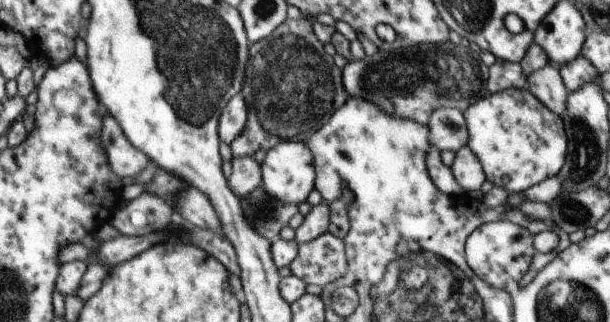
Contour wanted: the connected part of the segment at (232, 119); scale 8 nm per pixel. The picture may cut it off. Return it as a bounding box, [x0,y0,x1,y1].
[218,93,247,144]

